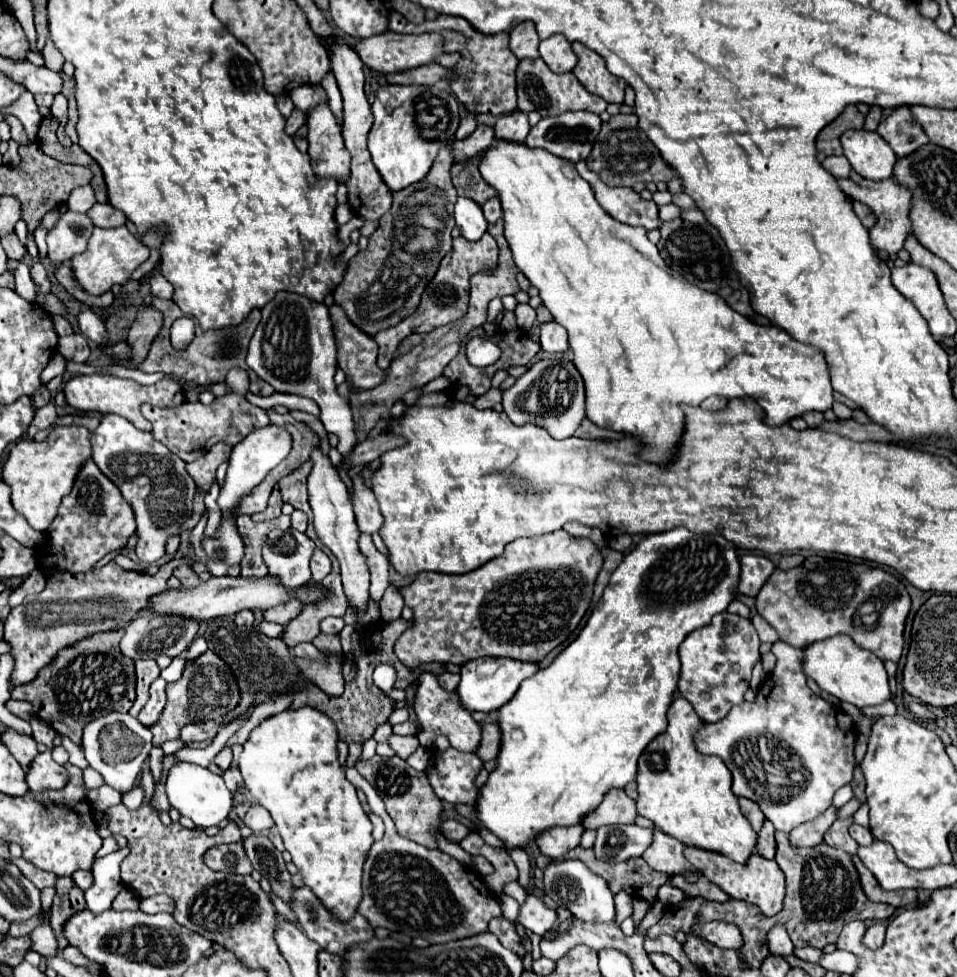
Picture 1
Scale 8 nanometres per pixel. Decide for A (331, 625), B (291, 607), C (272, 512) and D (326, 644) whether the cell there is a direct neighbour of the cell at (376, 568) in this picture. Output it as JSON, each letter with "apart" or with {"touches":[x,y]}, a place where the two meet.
{"A":"apart","B":"apart","C":"apart","D":"apart"}

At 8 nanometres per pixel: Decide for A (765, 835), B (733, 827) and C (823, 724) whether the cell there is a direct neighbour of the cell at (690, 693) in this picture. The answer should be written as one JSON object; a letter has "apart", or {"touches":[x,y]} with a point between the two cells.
{"A":"apart","B":{"touches":[693,708]},"C":{"touches":[726,713]}}

